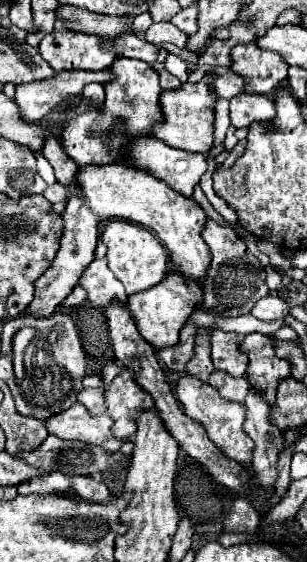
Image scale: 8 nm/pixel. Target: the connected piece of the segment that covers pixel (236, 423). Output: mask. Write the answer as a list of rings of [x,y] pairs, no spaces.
[[[184,374],[182,380],[178,382],[176,394],[178,394],[178,400],[182,402],[184,414],[204,426],[208,438],[222,450],[224,456],[228,456],[228,458],[244,464],[244,466],[248,466],[248,462],[252,462],[254,442],[242,430],[242,422],[244,422],[244,414],[246,414],[246,408],[242,404],[224,400],[218,394],[218,390],[214,390],[210,384],[202,384],[200,380],[190,378],[188,374]]]

